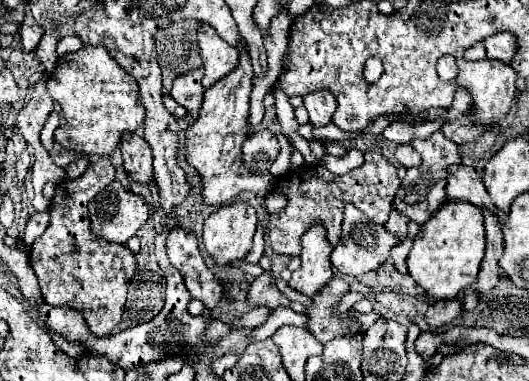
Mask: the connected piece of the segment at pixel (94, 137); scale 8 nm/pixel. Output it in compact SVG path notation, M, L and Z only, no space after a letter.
M90 46L60 56L48 80L48 92L52 100L60 104L66 118L64 128L60 126L54 136L64 148L78 154L110 154L124 132L134 132L144 125L145 109L134 76L130 76L102 46Z

